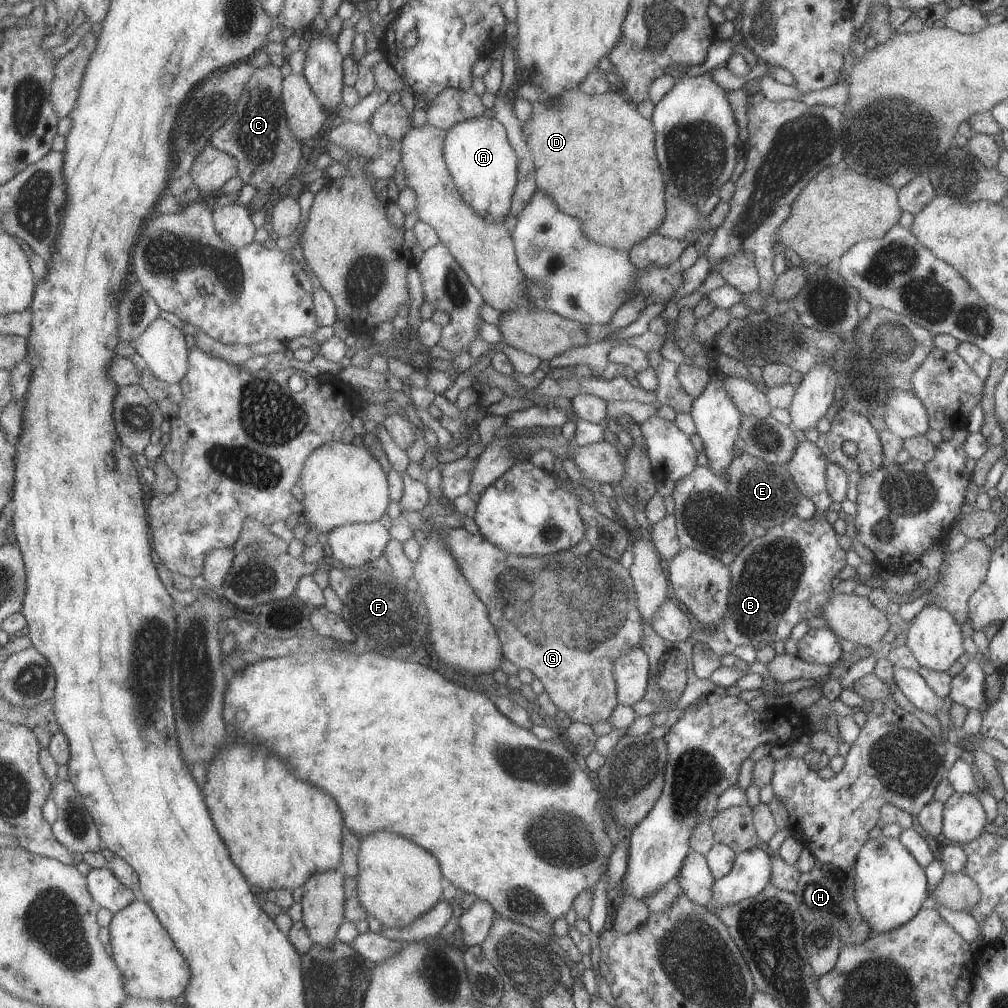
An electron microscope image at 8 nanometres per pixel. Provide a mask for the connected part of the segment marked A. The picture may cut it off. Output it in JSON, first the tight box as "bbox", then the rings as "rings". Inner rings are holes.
{"bbox":[444,116,519,223],"rings":[[[483,116],[457,123],[447,132],[446,145],[444,146],[446,161],[462,197],[471,205],[471,208],[475,209],[475,212],[485,217],[487,221],[504,223],[507,220],[507,214],[512,214],[512,202],[518,187],[519,176],[518,152],[511,144],[507,127],[497,118],[491,119]]]}

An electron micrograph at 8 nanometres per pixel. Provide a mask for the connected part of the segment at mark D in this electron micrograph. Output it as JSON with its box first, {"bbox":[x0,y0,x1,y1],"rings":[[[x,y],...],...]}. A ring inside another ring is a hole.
{"bbox":[522,88,666,251],"rings":[[[580,88],[567,89],[551,102],[540,98],[533,105],[537,112],[531,110],[531,118],[522,127],[536,160],[538,190],[550,196],[563,212],[578,218],[595,244],[628,251],[660,226],[666,208],[664,184],[653,158],[651,122],[641,118],[625,98],[619,106],[619,95],[616,89],[593,96]]]}

